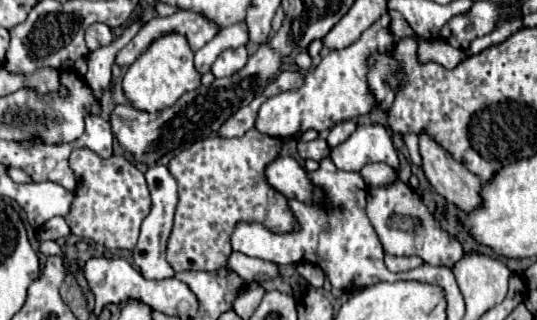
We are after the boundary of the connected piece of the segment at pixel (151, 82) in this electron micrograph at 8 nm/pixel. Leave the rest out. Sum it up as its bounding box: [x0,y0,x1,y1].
[122,34,200,112]

